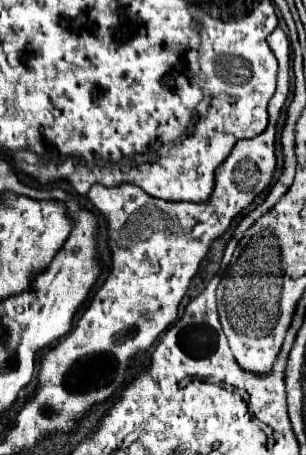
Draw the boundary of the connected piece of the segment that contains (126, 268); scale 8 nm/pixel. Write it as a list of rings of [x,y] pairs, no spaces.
[[[278,26],[268,36],[268,46],[274,52],[278,60],[278,86],[274,96],[268,102],[268,126],[266,130],[250,140],[238,140],[232,148],[230,156],[216,168],[216,184],[206,202],[170,202],[160,200],[154,196],[148,196],[142,188],[136,184],[120,184],[120,186],[102,186],[94,184],[88,192],[90,202],[106,216],[108,228],[110,228],[110,250],[112,250],[112,272],[104,286],[94,294],[88,310],[80,316],[76,328],[68,332],[60,340],[60,344],[54,350],[46,350],[42,354],[42,368],[38,374],[38,390],[34,398],[20,410],[16,416],[16,432],[72,432],[78,428],[78,420],[94,406],[110,398],[126,380],[126,368],[132,360],[142,362],[144,352],[154,344],[154,340],[166,330],[170,322],[176,320],[176,308],[180,300],[186,294],[186,288],[194,274],[198,272],[198,266],[202,258],[208,252],[208,246],[214,238],[218,238],[234,220],[236,214],[240,214],[246,206],[252,204],[252,200],[264,192],[270,186],[272,172],[276,168],[276,154],[274,154],[274,142],[276,142],[276,122],[280,118],[280,108],[284,106],[284,100],[288,96],[288,68],[290,68],[290,46],[284,30]]]

